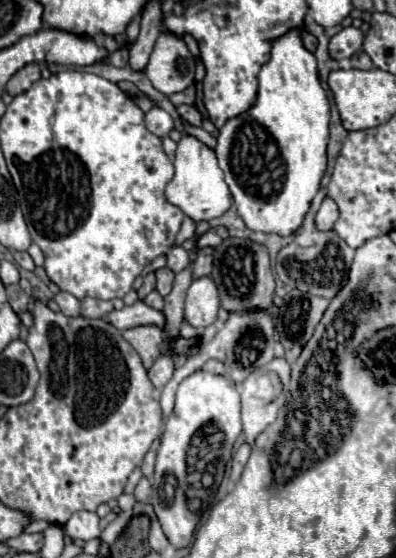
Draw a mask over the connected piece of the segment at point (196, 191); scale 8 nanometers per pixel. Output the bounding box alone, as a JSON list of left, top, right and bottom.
[164,135,232,223]

